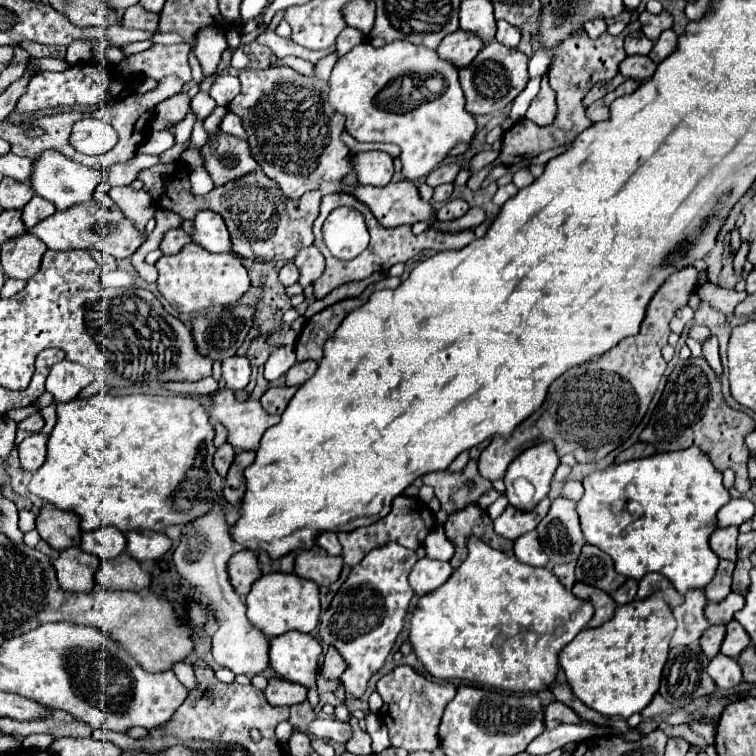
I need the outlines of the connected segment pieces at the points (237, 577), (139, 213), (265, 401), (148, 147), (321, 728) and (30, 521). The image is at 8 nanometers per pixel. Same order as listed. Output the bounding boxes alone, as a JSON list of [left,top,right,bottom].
[[227,549,261,597],[109,187,155,229],[261,387,295,415],[137,130,175,155],[307,717,351,743],[19,509,37,533]]

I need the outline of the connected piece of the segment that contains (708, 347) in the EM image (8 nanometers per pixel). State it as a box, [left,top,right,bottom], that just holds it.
[703,335,721,369]

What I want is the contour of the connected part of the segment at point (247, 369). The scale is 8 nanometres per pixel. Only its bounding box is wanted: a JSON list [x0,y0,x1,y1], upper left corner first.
[223,357,251,389]

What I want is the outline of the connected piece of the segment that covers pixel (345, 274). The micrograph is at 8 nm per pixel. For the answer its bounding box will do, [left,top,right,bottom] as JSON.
[313,193,491,299]

